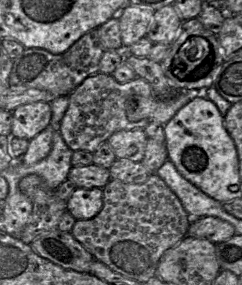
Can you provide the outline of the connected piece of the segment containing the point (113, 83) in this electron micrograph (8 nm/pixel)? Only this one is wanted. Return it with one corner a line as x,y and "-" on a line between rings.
98,72
86,78
68,96
68,108
60,123
60,134
68,147
73,151
89,151
96,149
108,138
119,130
144,129
149,120
130,121
128,112
133,110
136,100
151,97
150,84
137,77
129,82
120,83
112,75

